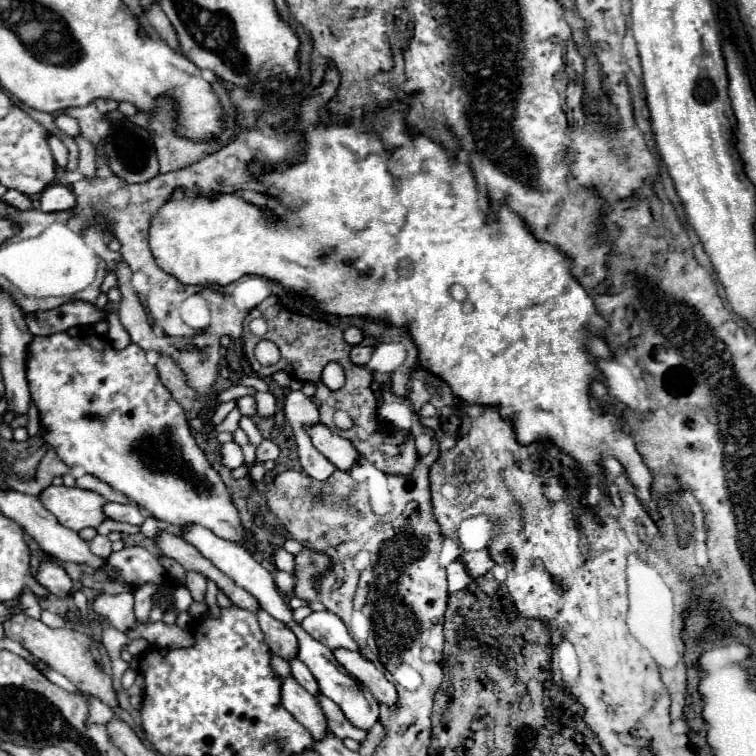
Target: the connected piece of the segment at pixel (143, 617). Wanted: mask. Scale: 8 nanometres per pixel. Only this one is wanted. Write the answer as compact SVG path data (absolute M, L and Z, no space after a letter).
M144 585L144 587L136 589L136 593L134 593L134 613L136 613L136 621L148 621L150 607L152 607L152 593L154 591L156 591L154 585Z

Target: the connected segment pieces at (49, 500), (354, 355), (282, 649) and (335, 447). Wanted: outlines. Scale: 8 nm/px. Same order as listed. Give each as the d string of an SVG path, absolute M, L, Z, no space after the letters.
M50 485L38 497L40 503L60 521L60 525L72 531L98 527L106 519L102 513L102 505L106 503L106 499L94 491Z
M354 345L352 351L350 351L350 361L354 365L366 365L370 361L370 355L372 355L372 347L360 347L360 345Z
M258 609L256 617L258 617L260 629L264 633L264 641L270 647L270 651L274 655L286 659L286 661L292 659L292 657L296 657L298 645L296 645L294 633L282 621L276 621L272 615L264 613L264 609Z
M316 423L316 425L308 425L306 427L310 439L312 439L312 445L326 457L330 459L338 469L342 471L348 471L356 459L358 459L358 453L356 449L352 447L352 443L336 433L332 433L326 425L322 423Z

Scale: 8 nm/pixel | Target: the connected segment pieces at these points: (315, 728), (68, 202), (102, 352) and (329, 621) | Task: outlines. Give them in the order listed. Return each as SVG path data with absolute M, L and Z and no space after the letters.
M280 677L280 701L284 709L288 709L294 719L312 733L314 739L322 739L326 735L326 719L320 705L314 695L300 687L292 677Z
M48 185L42 193L40 193L40 209L50 213L50 211L66 211L74 207L74 195L68 187L64 185Z
M54 333L34 337L26 357L26 379L44 429L42 439L48 447L60 449L60 461L64 465L82 467L86 473L108 483L138 507L170 525L182 527L186 523L198 523L222 539L244 541L238 511L232 505L220 475L210 467L196 445L184 409L162 385L156 367L146 361L144 351L138 345L130 343L126 349L116 351L98 335L70 337L68 333Z
M318 611L310 613L304 621L302 627L322 645L334 649L334 647L346 647L346 649L358 649L356 641L348 635L346 625L342 623L340 617L336 617L330 611Z

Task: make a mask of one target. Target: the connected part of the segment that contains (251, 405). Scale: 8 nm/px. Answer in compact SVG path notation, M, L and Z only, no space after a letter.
M240 397L240 399L236 401L236 405L238 405L238 409L240 409L240 413L242 413L242 415L252 417L252 415L256 413L256 403L254 403L254 397Z

